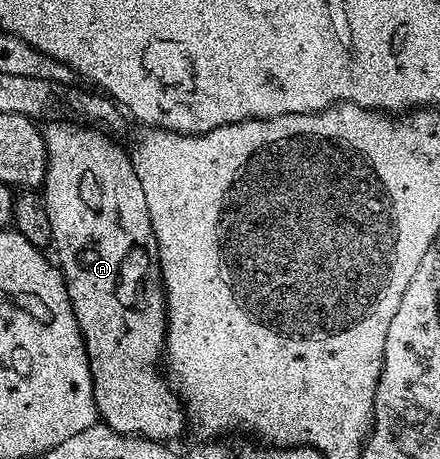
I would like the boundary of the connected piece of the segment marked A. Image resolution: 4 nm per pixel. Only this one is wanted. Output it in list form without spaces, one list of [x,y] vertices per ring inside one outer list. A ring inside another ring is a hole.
[[[50,121],[44,127],[45,147],[47,148],[47,168],[43,183],[43,201],[47,208],[47,220],[51,220],[52,249],[57,249],[56,265],[65,276],[65,286],[69,290],[71,308],[75,312],[75,320],[81,329],[81,337],[85,340],[85,351],[89,357],[90,374],[93,377],[93,403],[97,406],[97,417],[104,425],[120,434],[136,434],[139,438],[149,438],[153,442],[168,443],[169,438],[177,438],[187,430],[185,407],[175,393],[174,387],[167,381],[166,375],[157,365],[162,365],[165,353],[165,328],[167,311],[165,308],[165,283],[161,280],[161,265],[157,263],[157,241],[151,228],[151,212],[147,212],[147,196],[143,196],[143,184],[133,167],[133,159],[128,149],[117,143],[112,137],[103,136],[100,129],[88,124],[78,125],[73,122]]]

